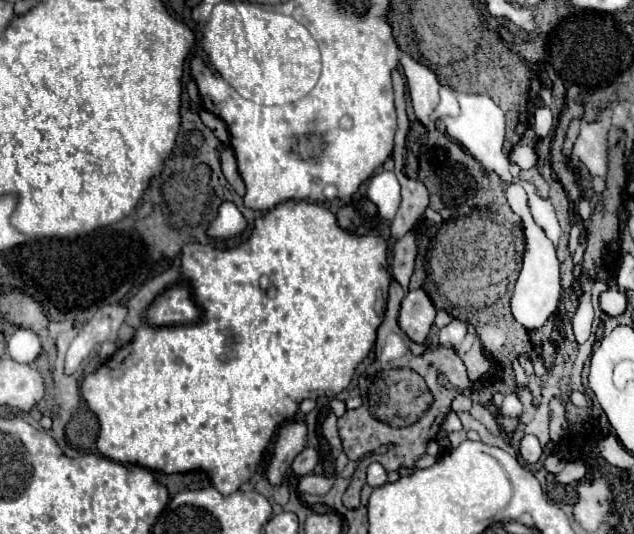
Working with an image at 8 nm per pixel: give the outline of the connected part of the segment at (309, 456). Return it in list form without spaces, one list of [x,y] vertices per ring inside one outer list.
[[[305,448],[291,464],[291,470],[295,476],[307,476],[313,472],[315,464],[319,462],[319,456],[317,456],[317,450],[313,448]]]

